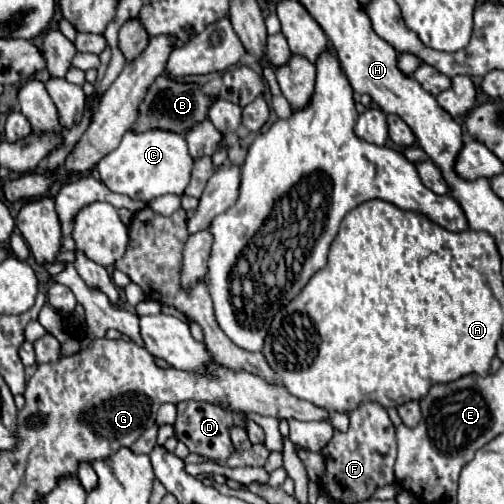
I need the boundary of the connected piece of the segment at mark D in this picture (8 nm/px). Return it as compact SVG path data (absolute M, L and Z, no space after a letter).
M182 402L178 404L178 418L174 424L176 438L188 446L190 452L208 456L208 459L225 460L234 452L232 440L230 440L230 430L234 426L244 428L248 422L248 416L244 412L230 412L214 404L204 404L204 402Z

